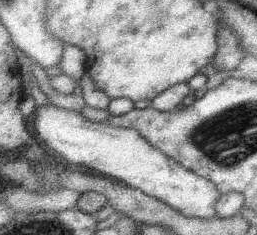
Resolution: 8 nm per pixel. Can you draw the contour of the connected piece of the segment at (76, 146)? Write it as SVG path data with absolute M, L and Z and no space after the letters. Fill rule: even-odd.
M40 105L34 111L34 127L38 141L46 151L58 153L70 165L90 167L98 173L108 175L108 179L118 179L130 189L138 189L148 197L158 199L170 209L178 211L182 217L190 219L216 219L214 205L220 199L220 193L208 179L202 179L194 171L182 167L178 161L166 157L162 151L152 147L146 139L134 129L114 127L108 123L94 123L82 117L78 111L58 109L54 105Z

